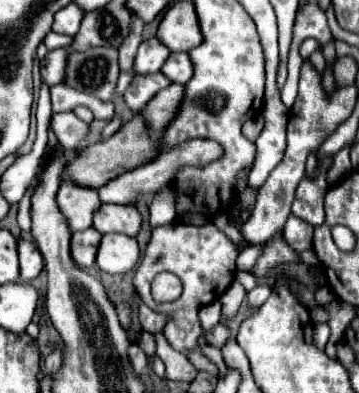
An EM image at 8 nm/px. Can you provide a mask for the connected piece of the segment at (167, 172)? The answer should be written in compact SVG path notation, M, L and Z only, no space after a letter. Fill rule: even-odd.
M191 139L185 143L179 143L171 149L165 149L157 155L157 159L153 159L151 163L137 167L129 173L123 173L115 179L111 179L107 185L99 187L99 197L103 203L119 203L119 205L133 205L137 201L137 197L141 193L157 193L159 189L167 187L167 183L171 183L177 175L177 171L181 167L203 167L210 162L217 160L221 157L221 145L216 141L210 139Z

